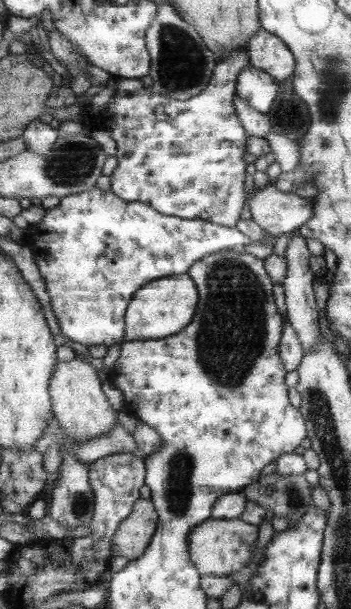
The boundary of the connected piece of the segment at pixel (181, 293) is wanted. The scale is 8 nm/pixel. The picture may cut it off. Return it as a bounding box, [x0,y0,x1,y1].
[102,275,200,369]

